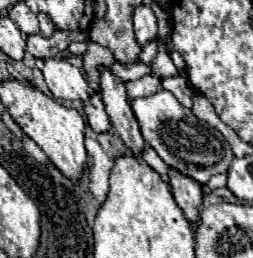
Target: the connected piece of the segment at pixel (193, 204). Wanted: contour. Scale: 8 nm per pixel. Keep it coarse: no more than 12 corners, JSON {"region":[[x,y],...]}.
{"region":[[168,167],[172,195],[188,223],[200,225],[202,185]]}

